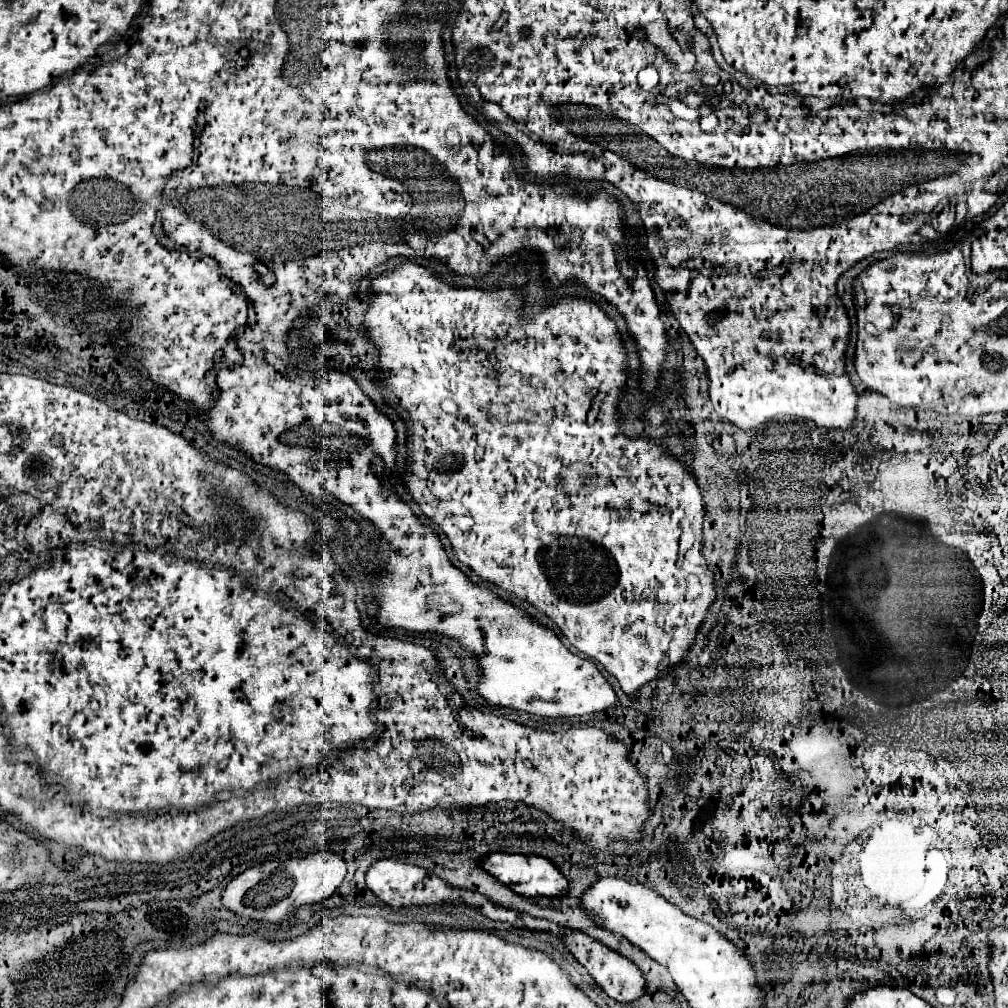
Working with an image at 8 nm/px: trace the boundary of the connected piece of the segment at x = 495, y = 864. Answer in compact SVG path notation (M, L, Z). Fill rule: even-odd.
M490 854L482 860L484 868L492 872L502 884L514 890L520 896L564 896L568 892L568 878L556 868L554 862L542 856L524 856L524 854Z

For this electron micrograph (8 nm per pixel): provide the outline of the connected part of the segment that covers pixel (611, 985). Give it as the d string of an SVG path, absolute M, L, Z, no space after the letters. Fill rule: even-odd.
M572 930L566 938L564 938L568 950L576 956L576 960L588 968L588 972L596 978L596 982L600 984L600 988L614 1000L618 1002L632 1002L636 998L640 998L644 994L646 988L646 978L640 972L640 968L630 962L628 958L624 958L622 954L618 954L616 950L610 950L606 944L590 938L588 934L580 932L580 930Z

